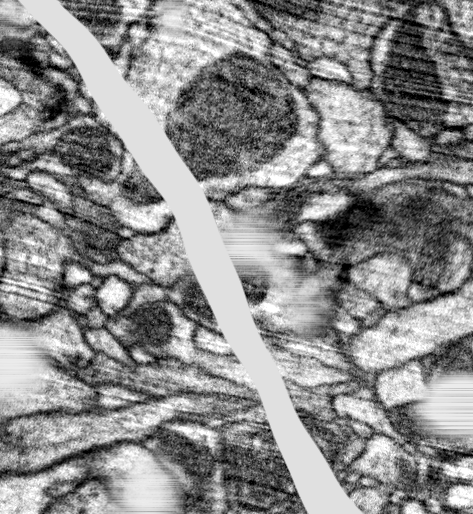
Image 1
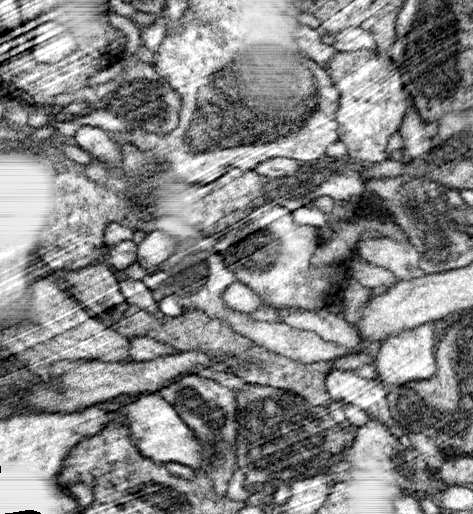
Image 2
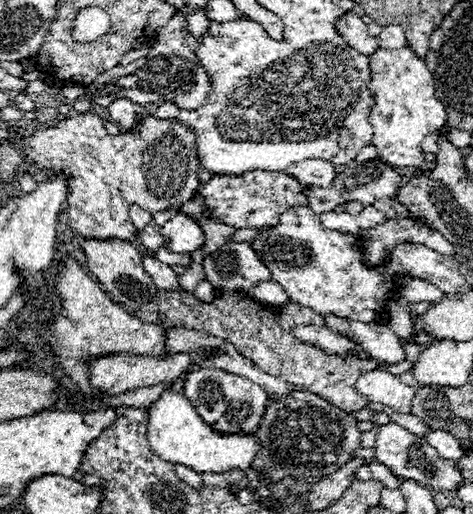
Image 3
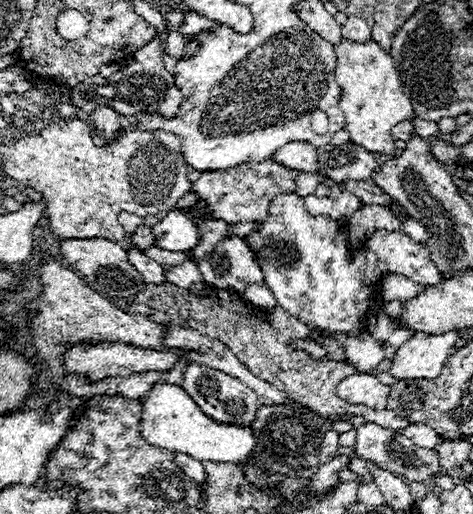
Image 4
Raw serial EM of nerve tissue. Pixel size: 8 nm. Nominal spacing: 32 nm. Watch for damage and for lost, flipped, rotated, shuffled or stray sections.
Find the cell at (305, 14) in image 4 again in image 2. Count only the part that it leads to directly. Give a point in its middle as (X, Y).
(308, 42)

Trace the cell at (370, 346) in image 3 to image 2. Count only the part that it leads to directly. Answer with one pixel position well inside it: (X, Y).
(330, 326)

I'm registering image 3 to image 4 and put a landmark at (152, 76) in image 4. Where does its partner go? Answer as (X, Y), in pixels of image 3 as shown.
(173, 59)

